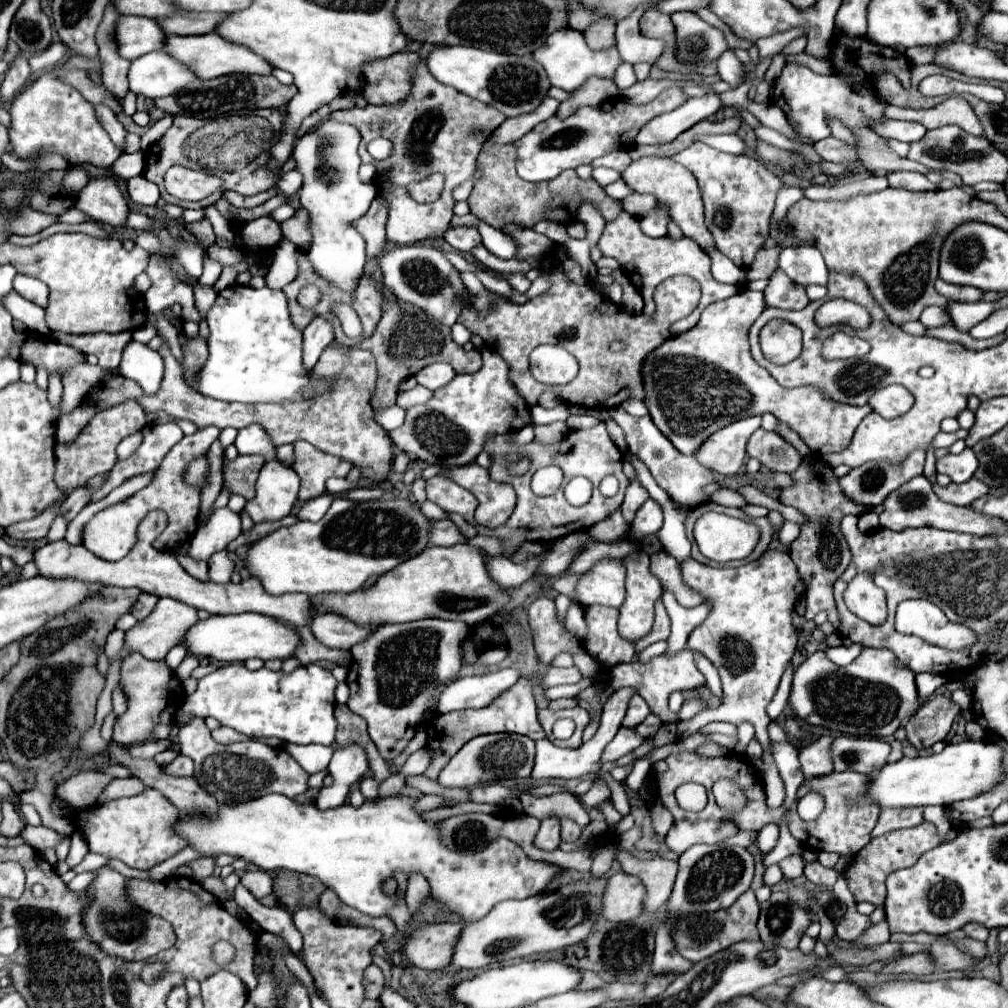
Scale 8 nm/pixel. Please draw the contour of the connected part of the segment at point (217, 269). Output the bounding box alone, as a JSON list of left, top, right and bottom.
[199,255,221,287]

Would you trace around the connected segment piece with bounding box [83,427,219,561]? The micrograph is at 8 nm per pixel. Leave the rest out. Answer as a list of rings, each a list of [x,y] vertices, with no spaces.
[[[205,427],[195,431],[189,437],[183,437],[163,459],[161,467],[155,471],[153,481],[131,495],[129,499],[111,505],[103,511],[99,511],[87,525],[83,533],[83,545],[95,553],[97,557],[105,561],[119,561],[123,559],[133,545],[137,543],[137,525],[143,521],[143,517],[149,511],[165,511],[167,513],[167,527],[165,531],[153,541],[153,547],[159,551],[173,551],[181,541],[189,541],[193,533],[197,531],[197,517],[199,517],[199,491],[191,491],[191,487],[183,487],[183,467],[191,463],[191,459],[197,459],[199,455],[205,455],[211,443],[219,437],[217,427]]]

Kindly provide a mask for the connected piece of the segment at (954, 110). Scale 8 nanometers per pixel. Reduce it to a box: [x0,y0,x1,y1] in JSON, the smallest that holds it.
[887,97,983,135]

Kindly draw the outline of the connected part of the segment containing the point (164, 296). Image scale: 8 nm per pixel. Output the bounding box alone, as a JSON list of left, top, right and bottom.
[145,259,203,323]

